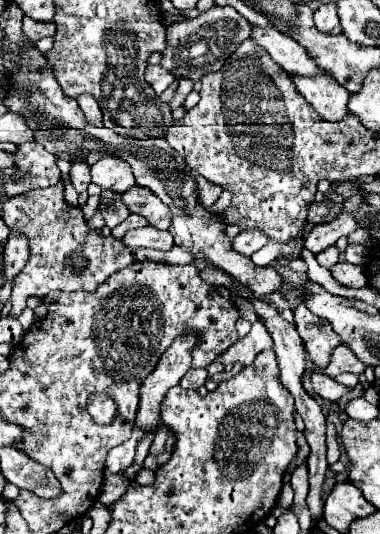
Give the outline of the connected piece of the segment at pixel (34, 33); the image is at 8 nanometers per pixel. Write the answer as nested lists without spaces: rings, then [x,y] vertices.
[[[24,16],[22,18],[22,30],[32,42],[38,42],[44,36],[52,36],[56,32],[56,26],[54,26],[54,22],[36,22],[36,20]]]

